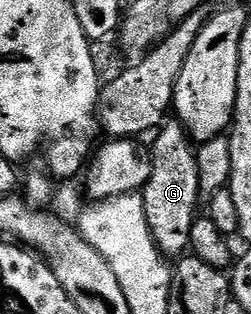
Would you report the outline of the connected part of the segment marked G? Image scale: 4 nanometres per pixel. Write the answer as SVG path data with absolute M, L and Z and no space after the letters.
M176 119L165 120L164 124L155 130L152 139L152 174L142 190L147 226L150 227L151 237L161 253L168 257L178 257L189 248L191 229L198 217L196 208L202 200L196 149L187 129Z

